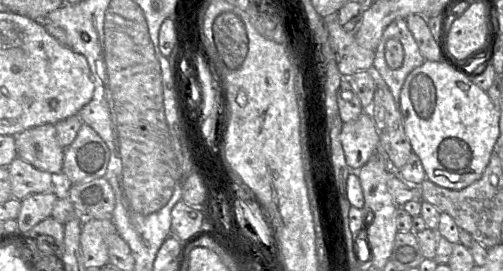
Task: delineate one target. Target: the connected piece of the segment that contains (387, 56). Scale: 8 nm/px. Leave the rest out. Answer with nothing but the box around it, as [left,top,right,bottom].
[373,19,425,108]

